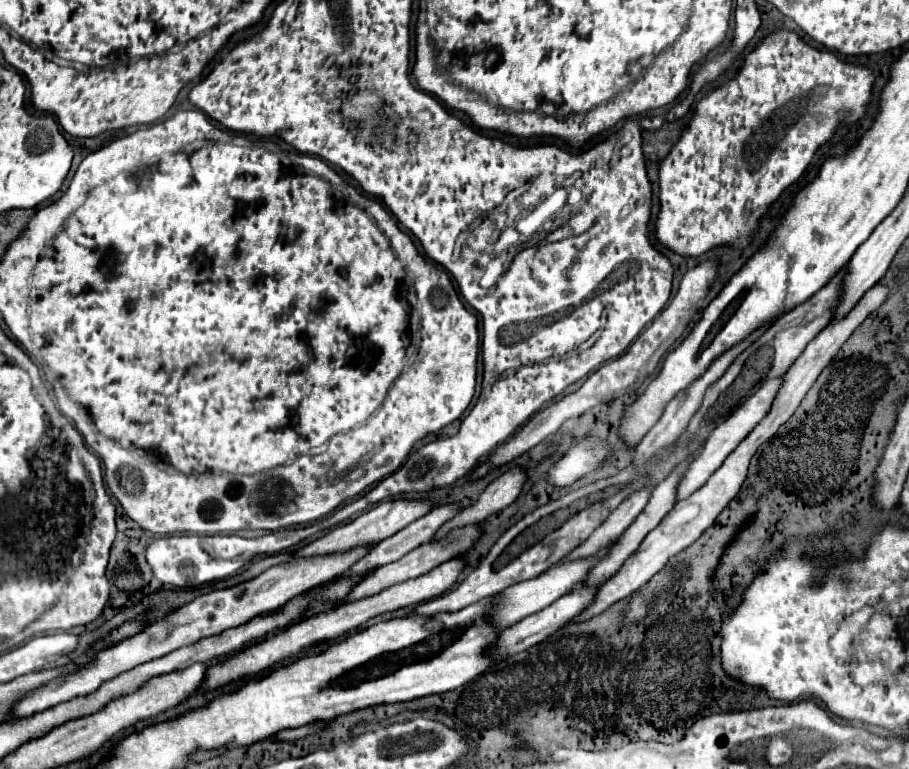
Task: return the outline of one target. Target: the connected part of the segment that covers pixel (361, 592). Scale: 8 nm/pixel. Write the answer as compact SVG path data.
M474 525L474 527L462 527L460 531L454 531L448 541L424 543L422 547L418 547L418 549L410 551L408 555L404 555L402 559L374 569L370 575L366 575L366 579L362 579L362 583L360 583L358 587L354 587L354 591L350 593L350 597L346 595L346 601L358 601L358 599L364 599L364 597L372 597L372 595L376 595L376 593L382 593L382 591L384 591L386 587L390 587L390 585L398 585L398 583L404 583L404 581L408 581L408 579L420 577L420 575L428 573L432 567L436 567L436 565L440 565L440 563L444 563L444 561L450 561L454 555L466 551L478 537L480 537L480 527Z

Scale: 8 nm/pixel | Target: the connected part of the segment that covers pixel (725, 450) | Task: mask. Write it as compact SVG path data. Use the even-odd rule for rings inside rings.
M780 375L778 379L766 379L766 383L762 383L762 387L750 397L746 399L746 403L742 403L742 407L738 407L738 411L734 411L734 415L730 415L730 419L726 419L724 423L720 423L712 435L708 437L706 445L704 445L704 451L700 451L700 455L694 459L694 463L690 463L690 469L686 471L684 479L680 481L680 487L678 487L678 501L690 497L696 489L700 489L708 477L722 465L722 461L742 443L742 439L746 439L746 435L762 421L762 417L768 415L768 411L772 409L772 403L776 399L776 393L780 391L784 383L784 375Z

